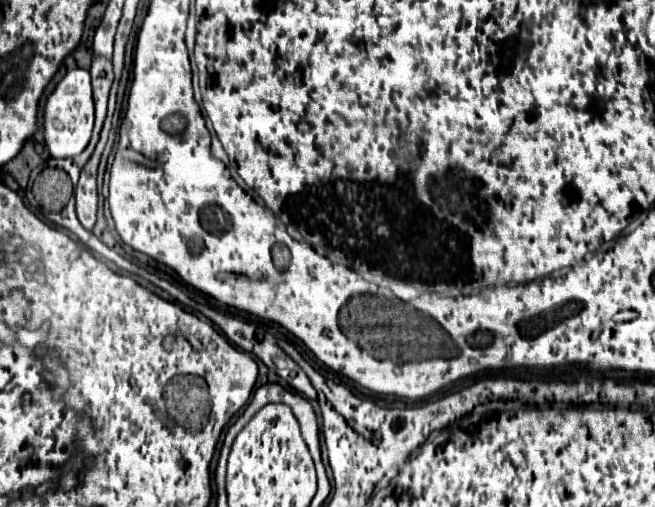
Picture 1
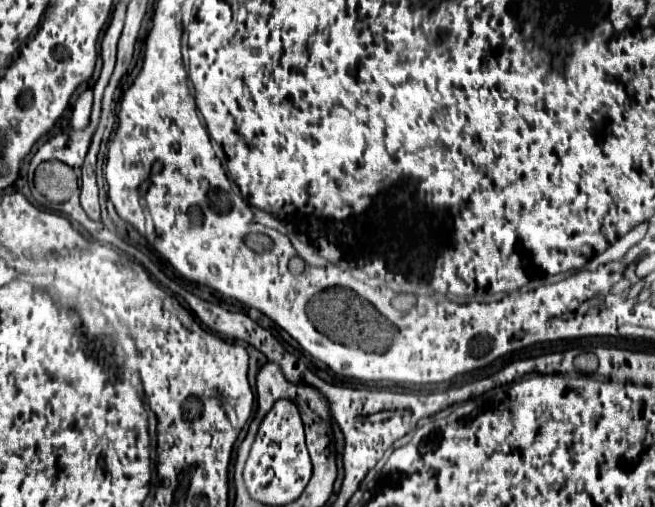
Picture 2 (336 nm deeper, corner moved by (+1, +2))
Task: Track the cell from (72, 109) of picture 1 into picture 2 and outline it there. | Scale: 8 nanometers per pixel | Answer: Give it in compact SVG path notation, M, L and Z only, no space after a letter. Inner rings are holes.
M86 89L78 95L74 107L72 107L72 129L80 131L88 125L92 111L92 89Z

